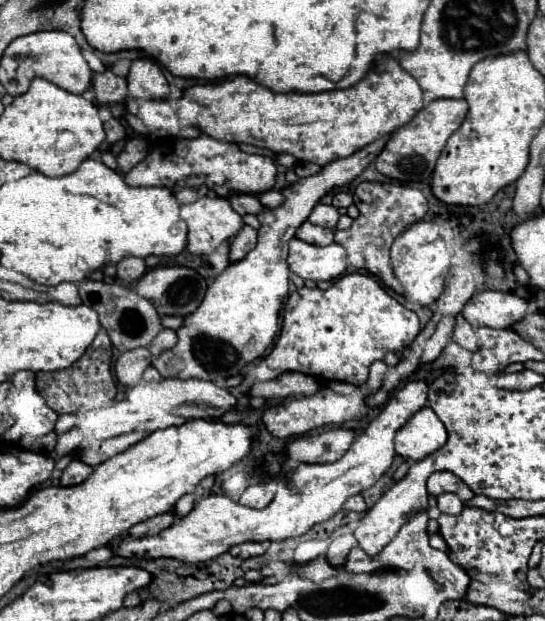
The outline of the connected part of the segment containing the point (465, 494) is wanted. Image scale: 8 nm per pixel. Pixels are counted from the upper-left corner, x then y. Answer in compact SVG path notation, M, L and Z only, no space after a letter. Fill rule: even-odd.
M435 471L435 473L431 473L431 477L427 479L427 491L431 495L435 495L435 497L441 495L443 491L451 491L461 501L467 501L467 499L473 497L471 489L459 477L455 477L451 471Z

